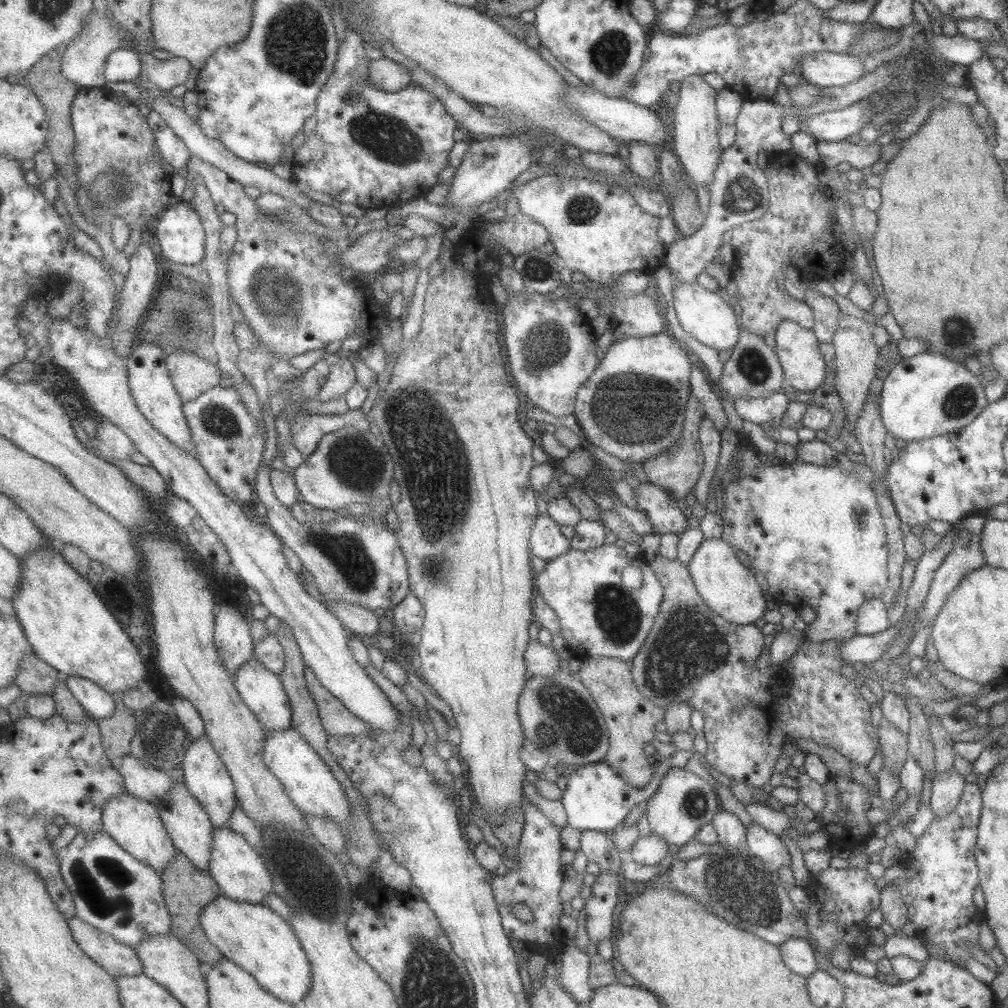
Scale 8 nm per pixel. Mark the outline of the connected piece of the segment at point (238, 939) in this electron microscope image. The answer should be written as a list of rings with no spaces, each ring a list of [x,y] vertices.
[[[224,895],[204,908],[201,920],[208,936],[227,958],[248,969],[272,994],[290,1004],[298,1004],[312,992],[314,963],[304,943],[295,926],[269,906]]]

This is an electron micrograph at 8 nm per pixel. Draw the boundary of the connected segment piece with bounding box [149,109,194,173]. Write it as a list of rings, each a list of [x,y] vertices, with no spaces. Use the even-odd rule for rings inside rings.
[[[152,109],[149,122],[155,130],[166,160],[180,173],[188,171],[194,155],[186,141],[168,124],[168,121],[158,110]]]

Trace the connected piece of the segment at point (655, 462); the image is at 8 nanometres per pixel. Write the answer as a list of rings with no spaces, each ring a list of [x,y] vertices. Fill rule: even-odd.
[[[691,395],[688,402],[687,411],[685,414],[684,430],[680,435],[680,440],[675,444],[674,448],[670,448],[670,452],[666,452],[668,462],[664,462],[664,456],[660,453],[658,457],[646,460],[643,464],[643,470],[646,472],[649,482],[662,487],[670,495],[679,498],[680,500],[688,496],[698,482],[700,475],[704,472],[705,456],[702,453],[699,442],[698,431],[702,420],[706,418],[703,404]]]

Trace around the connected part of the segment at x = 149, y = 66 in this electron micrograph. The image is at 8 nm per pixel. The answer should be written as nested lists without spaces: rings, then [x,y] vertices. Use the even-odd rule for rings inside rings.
[[[142,47],[140,56],[143,60],[143,74],[148,75],[156,85],[165,90],[182,86],[192,78],[195,66],[188,58],[171,55],[170,59],[160,60],[153,53],[142,50]]]

